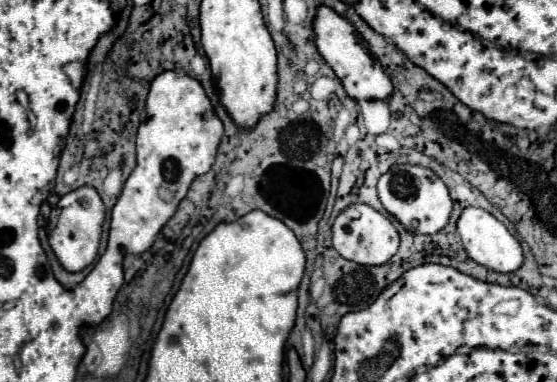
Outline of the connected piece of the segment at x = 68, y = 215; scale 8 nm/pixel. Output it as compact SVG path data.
M83 186L77 188L69 194L65 194L59 200L59 220L53 234L49 236L49 244L57 256L57 260L61 262L61 266L67 272L79 272L85 266L89 266L99 250L99 240L101 240L101 228L103 228L103 220L105 220L105 206L97 194L95 188Z

